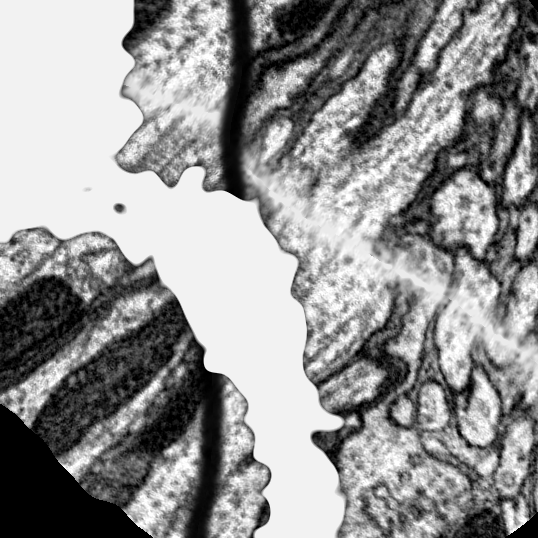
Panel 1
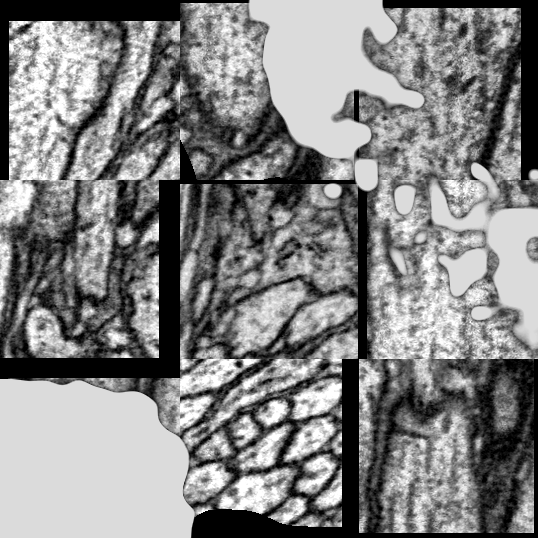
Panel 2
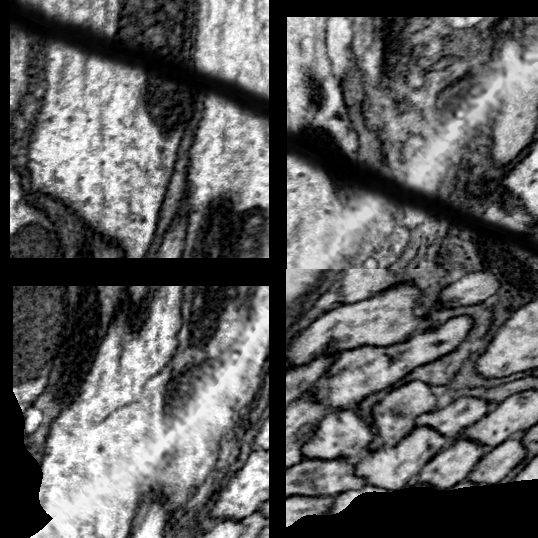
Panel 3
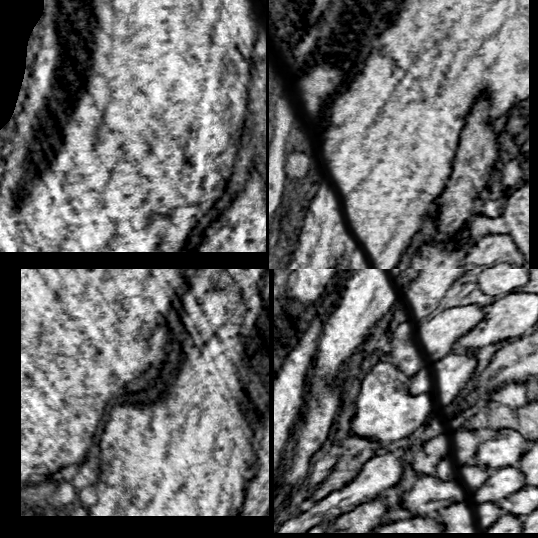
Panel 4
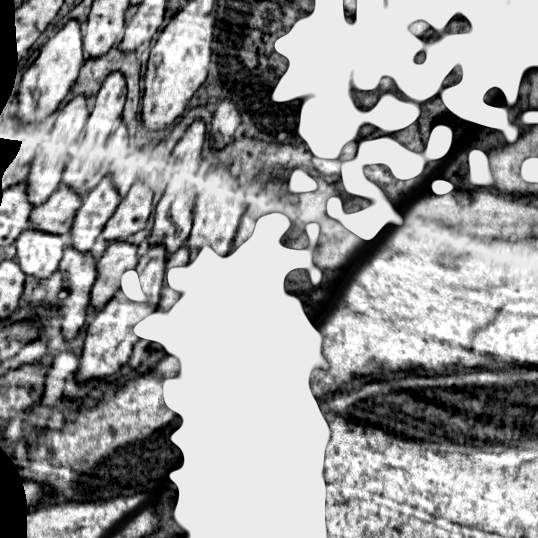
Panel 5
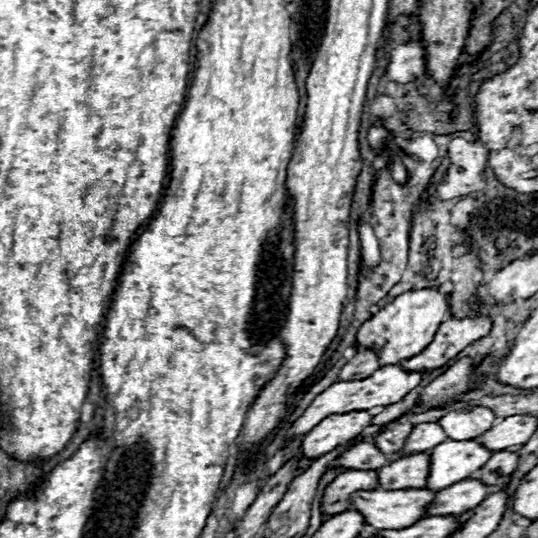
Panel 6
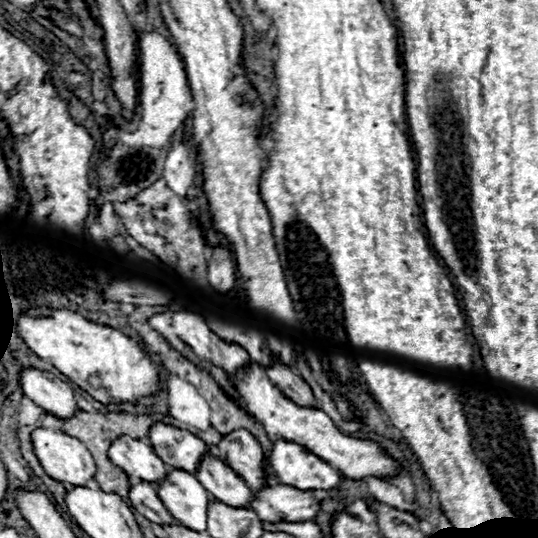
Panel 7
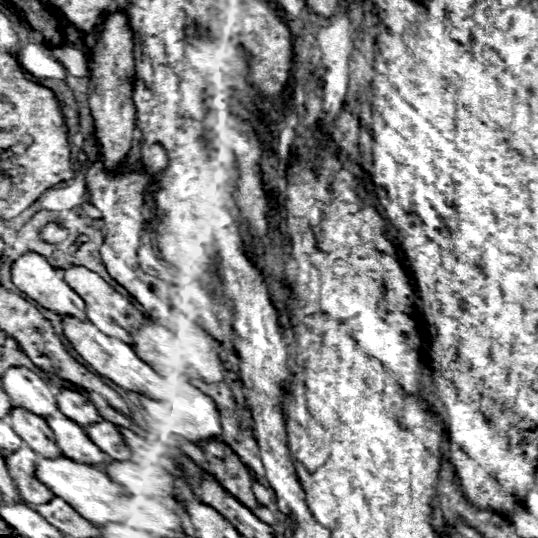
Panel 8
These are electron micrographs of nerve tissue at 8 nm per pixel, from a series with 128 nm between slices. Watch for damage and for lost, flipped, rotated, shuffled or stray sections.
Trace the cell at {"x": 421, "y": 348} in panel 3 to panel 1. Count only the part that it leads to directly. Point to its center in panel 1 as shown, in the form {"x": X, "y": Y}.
{"x": 477, "y": 424}

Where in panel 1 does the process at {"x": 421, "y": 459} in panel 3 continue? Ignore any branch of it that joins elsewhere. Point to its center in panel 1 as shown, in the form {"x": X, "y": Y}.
{"x": 525, "y": 296}

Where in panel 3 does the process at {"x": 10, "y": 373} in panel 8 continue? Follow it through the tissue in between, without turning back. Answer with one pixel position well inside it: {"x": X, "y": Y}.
{"x": 461, "y": 413}

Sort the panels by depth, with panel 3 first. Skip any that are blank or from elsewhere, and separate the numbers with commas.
3, 5, 7, 6, 2, 8, 4, 1

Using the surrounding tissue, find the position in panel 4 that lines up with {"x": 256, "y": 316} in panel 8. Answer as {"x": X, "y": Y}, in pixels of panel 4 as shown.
{"x": 306, "y": 327}

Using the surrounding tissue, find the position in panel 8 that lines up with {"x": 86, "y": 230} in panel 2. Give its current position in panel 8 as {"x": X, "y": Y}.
{"x": 126, "y": 62}

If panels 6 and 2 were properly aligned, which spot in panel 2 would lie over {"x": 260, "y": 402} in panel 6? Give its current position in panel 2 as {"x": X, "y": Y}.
{"x": 106, "y": 70}

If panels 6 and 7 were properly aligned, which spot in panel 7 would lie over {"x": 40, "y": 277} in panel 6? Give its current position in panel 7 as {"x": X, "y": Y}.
{"x": 537, "y": 315}

